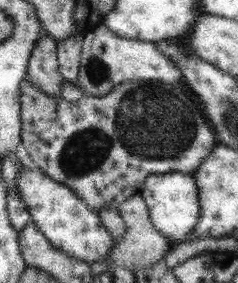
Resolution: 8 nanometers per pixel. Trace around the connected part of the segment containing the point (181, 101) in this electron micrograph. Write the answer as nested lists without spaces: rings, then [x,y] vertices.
[[[25,78],[21,84],[21,148],[23,152],[34,161],[35,166],[52,180],[66,185],[74,194],[77,194],[94,212],[98,212],[103,206],[109,204],[119,205],[128,200],[131,196],[139,193],[143,188],[146,178],[152,174],[164,174],[167,172],[178,171],[192,173],[206,160],[206,157],[217,145],[217,138],[211,125],[206,123],[198,108],[194,107],[194,102],[188,97],[179,85],[162,83],[158,80],[135,79],[130,82],[118,83],[108,94],[98,98],[84,96],[75,103],[67,102],[62,97],[50,97],[45,94],[39,86],[35,86]]]

